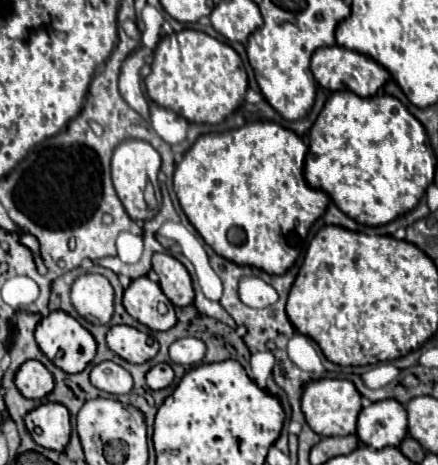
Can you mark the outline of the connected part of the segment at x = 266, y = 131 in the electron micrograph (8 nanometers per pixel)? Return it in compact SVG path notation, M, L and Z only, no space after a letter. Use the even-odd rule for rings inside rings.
M254 121L228 133L200 135L176 165L174 191L190 223L220 257L238 265L258 267L272 275L282 275L294 265L312 223L328 207L328 195L306 185L302 171L306 151L308 147L294 131L274 121ZM232 231L236 231L238 237L230 239Z

